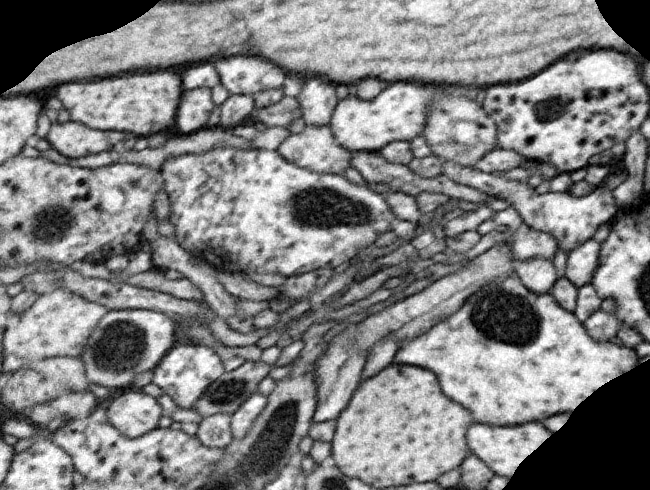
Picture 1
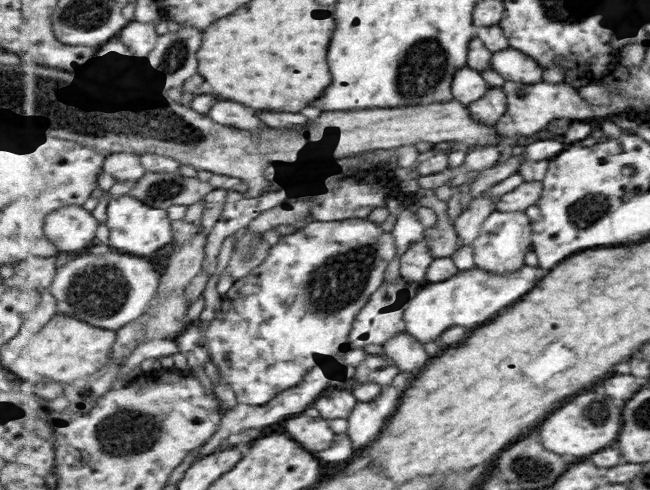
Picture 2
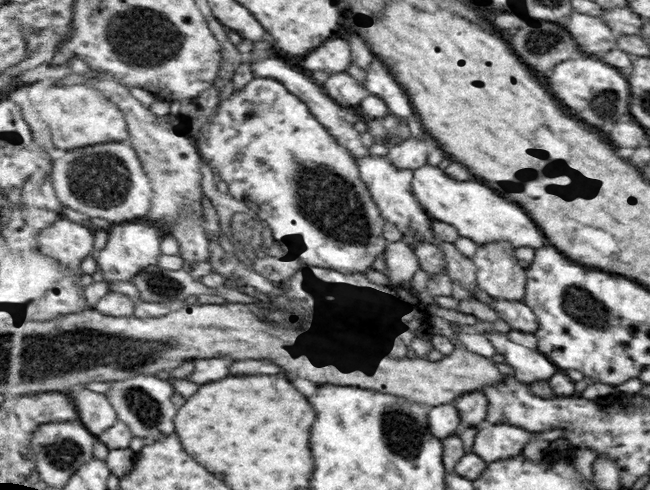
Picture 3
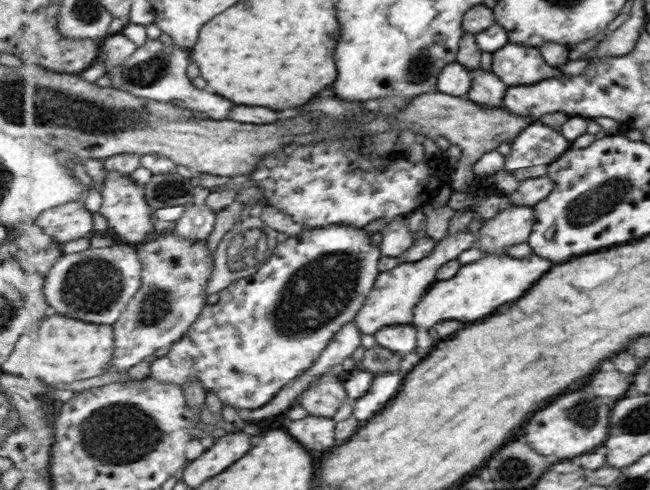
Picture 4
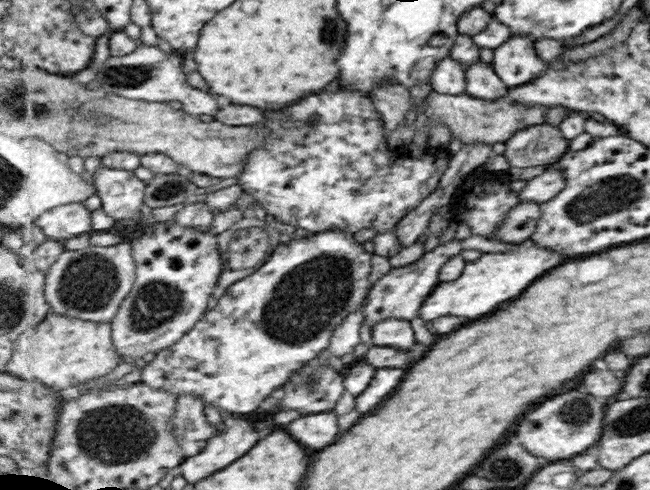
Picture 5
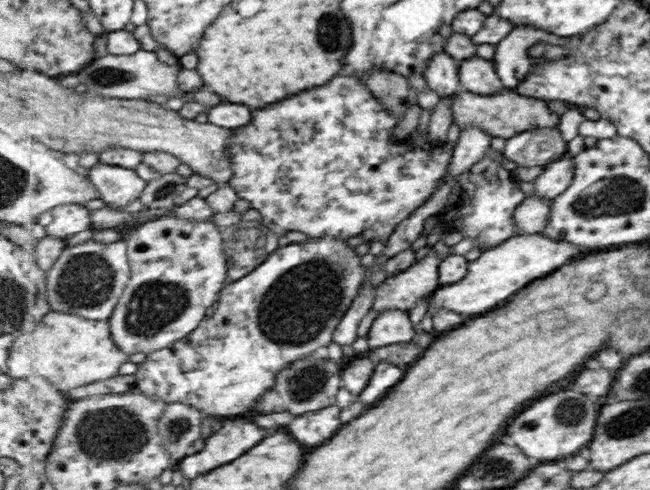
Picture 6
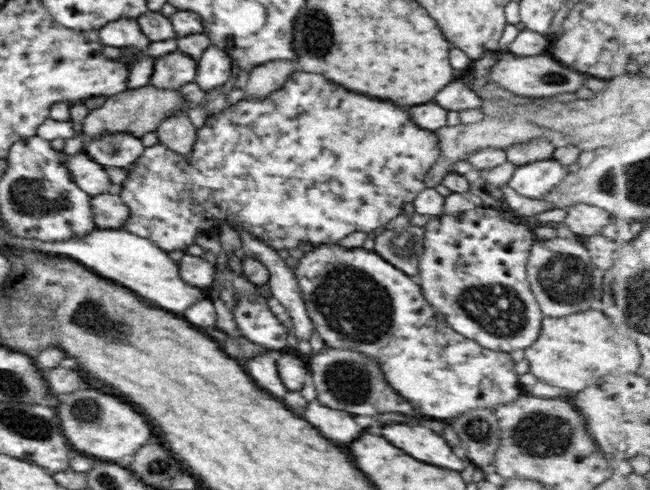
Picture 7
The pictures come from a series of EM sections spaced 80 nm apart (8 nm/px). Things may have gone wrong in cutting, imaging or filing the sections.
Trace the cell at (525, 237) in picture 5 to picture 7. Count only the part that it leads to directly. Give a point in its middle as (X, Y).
(106, 211)

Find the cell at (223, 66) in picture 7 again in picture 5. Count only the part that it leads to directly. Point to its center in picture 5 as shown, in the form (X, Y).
(450, 77)

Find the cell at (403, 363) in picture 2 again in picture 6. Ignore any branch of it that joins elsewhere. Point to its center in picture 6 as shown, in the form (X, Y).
(394, 327)

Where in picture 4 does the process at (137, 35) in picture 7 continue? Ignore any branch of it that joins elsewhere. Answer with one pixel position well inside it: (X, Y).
(520, 65)

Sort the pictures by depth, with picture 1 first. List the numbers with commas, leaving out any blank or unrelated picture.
1, 2, 3, 4, 5, 6, 7

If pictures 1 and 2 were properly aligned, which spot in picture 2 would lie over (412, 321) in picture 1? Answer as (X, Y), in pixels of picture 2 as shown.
(346, 130)

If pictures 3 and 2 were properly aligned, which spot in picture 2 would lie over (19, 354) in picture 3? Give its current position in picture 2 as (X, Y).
(32, 106)

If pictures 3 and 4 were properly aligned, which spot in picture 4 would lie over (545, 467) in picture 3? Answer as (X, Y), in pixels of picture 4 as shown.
(567, 46)

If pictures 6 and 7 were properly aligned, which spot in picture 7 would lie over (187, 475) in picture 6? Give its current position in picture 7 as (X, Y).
(462, 475)

